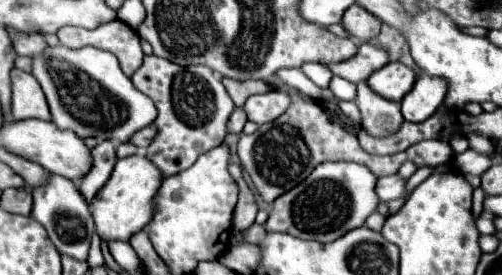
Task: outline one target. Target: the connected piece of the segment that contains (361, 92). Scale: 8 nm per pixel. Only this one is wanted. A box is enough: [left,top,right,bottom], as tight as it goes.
[355,80,405,136]

